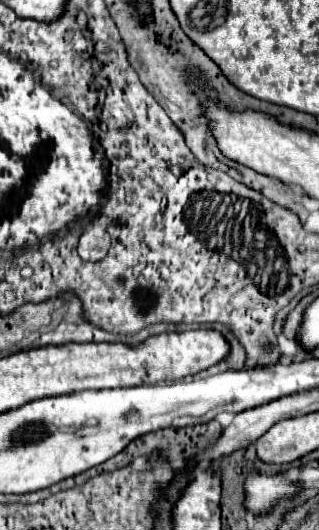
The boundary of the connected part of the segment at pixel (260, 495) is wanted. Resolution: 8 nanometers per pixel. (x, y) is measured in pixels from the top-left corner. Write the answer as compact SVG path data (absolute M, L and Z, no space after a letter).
M251 471L245 481L247 501L245 509L249 513L263 513L269 511L269 507L275 507L281 499L293 497L297 493L297 487L283 477L283 473L275 475L263 475L257 471Z

